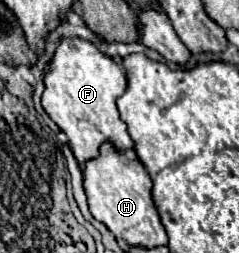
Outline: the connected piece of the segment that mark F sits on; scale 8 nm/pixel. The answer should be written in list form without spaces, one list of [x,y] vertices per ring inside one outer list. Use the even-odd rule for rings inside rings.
[[[62,37],[60,39],[52,61],[44,69],[42,107],[48,113],[48,117],[66,133],[68,145],[70,145],[70,149],[72,149],[72,153],[80,165],[84,165],[88,159],[96,157],[98,147],[104,141],[114,141],[120,149],[134,147],[134,143],[126,131],[126,123],[120,119],[118,109],[116,109],[116,97],[120,97],[124,93],[124,89],[126,89],[124,71],[108,55],[100,53],[100,49],[92,41],[86,41],[82,37]]]

